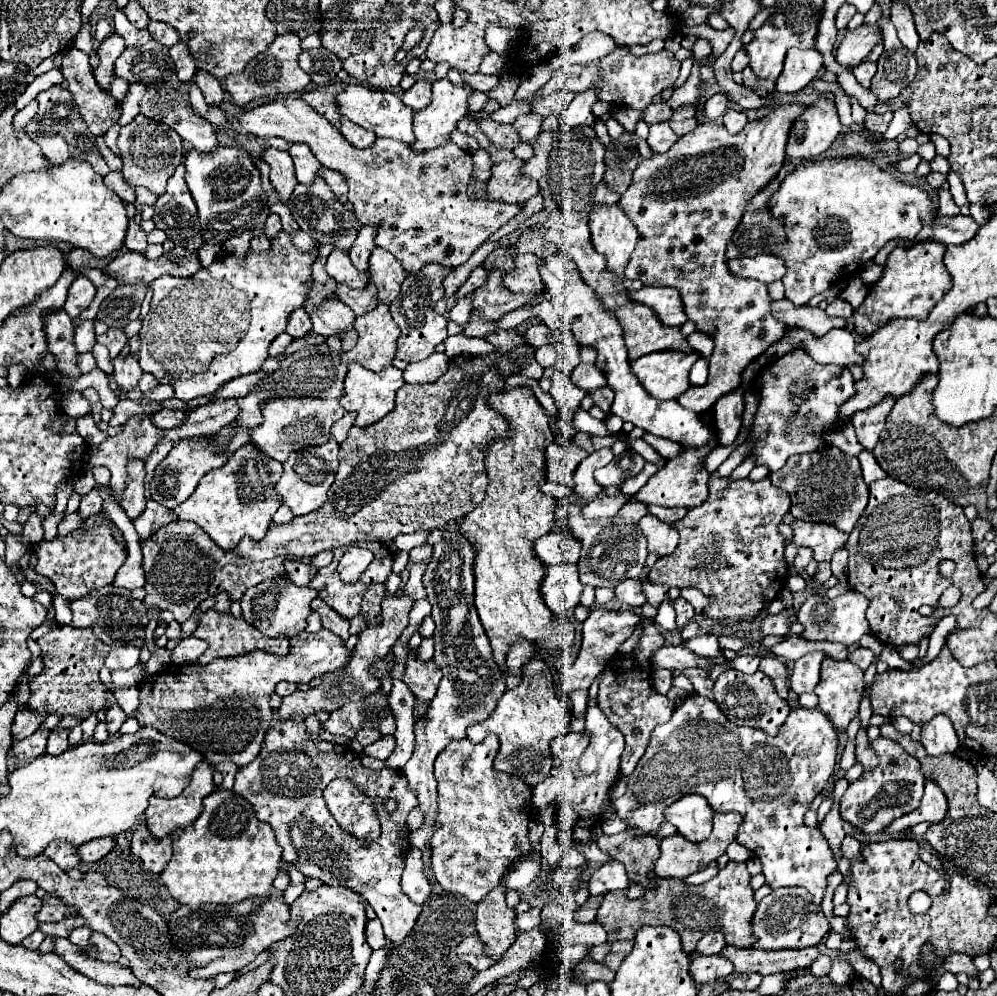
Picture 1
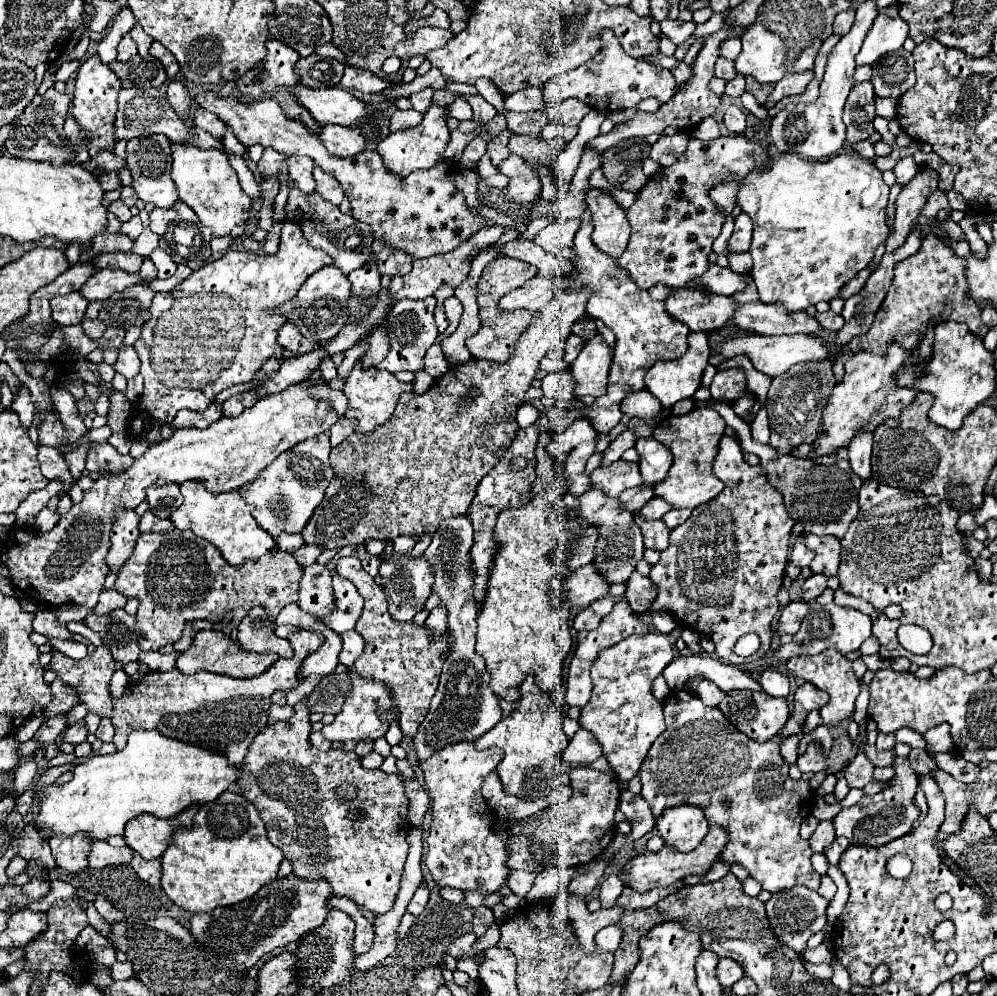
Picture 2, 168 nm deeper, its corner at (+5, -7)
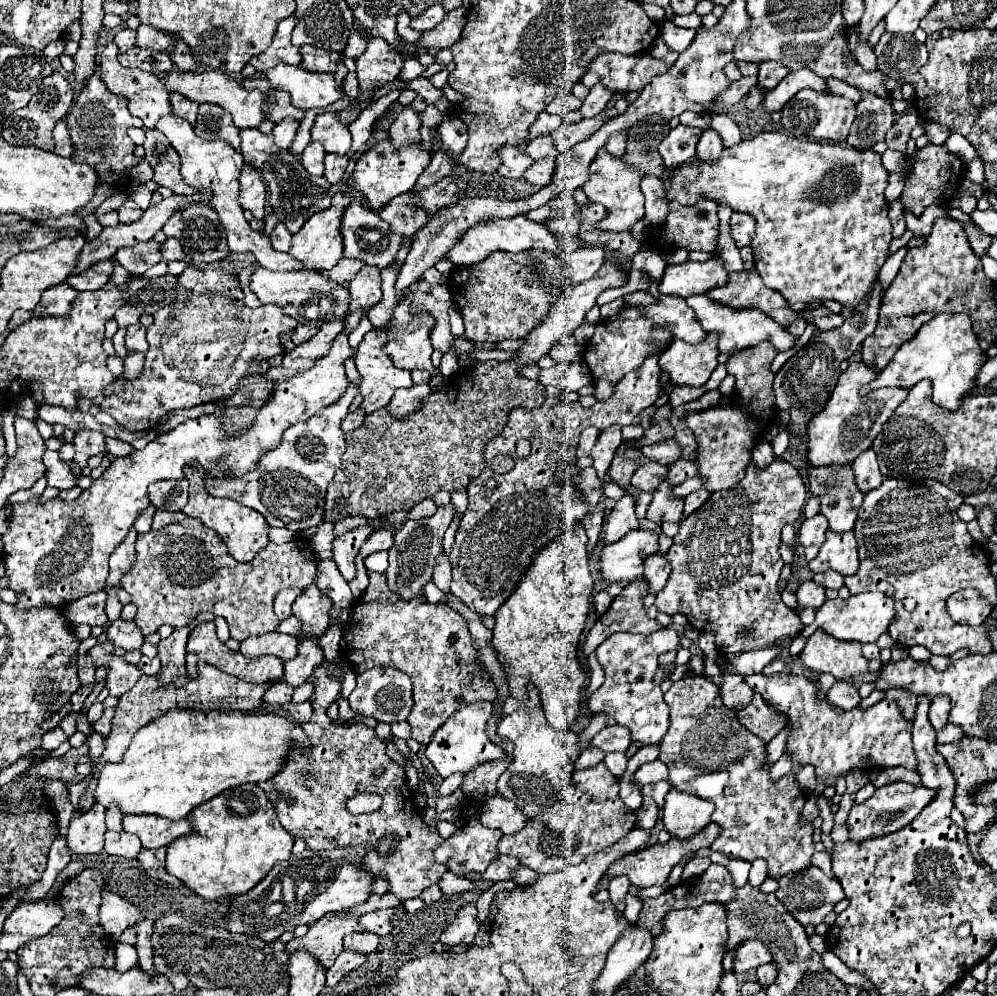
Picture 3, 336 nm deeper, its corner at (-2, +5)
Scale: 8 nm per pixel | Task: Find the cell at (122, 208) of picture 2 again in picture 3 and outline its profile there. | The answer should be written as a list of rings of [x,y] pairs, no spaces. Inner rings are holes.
[[[127,198],[127,200],[123,202],[123,206],[121,206],[117,212],[119,212],[119,222],[127,222],[127,224],[139,220],[141,214],[143,214],[143,210],[141,210],[131,198]]]

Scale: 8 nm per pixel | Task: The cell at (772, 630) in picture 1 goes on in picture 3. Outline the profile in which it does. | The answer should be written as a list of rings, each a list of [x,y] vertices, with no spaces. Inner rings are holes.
[[[803,582],[795,596],[797,596],[797,602],[801,606],[817,610],[825,602],[825,588],[815,584],[815,582]]]

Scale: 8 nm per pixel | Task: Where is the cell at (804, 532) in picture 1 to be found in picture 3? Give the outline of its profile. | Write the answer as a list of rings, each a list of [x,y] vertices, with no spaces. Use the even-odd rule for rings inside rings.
[[[827,530],[827,540],[821,546],[817,558],[809,562],[809,568],[813,572],[835,570],[841,572],[843,576],[855,574],[859,568],[859,558],[857,558],[857,542],[853,532]]]

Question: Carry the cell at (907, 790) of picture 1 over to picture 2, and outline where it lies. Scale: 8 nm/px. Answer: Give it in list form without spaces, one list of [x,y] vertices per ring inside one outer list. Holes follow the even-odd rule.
[[[896,756],[896,764],[892,764],[896,770],[896,776],[892,778],[892,786],[874,794],[874,796],[864,796],[860,804],[852,808],[844,808],[838,812],[834,818],[834,830],[836,836],[848,838],[850,844],[860,844],[860,846],[884,846],[904,834],[910,832],[912,824],[920,816],[918,806],[914,804],[914,794],[918,790],[918,776],[908,768],[908,760]]]

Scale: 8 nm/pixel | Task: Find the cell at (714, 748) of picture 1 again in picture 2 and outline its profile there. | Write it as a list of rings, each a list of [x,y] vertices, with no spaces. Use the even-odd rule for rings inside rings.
[[[688,690],[670,692],[668,700],[664,702],[664,720],[668,724],[666,732],[652,744],[642,768],[642,798],[648,800],[654,818],[662,814],[668,806],[678,804],[692,804],[704,810],[710,824],[722,826],[728,832],[728,842],[720,852],[720,860],[728,864],[744,866],[752,878],[756,878],[764,890],[780,892],[792,886],[808,886],[818,890],[820,874],[810,864],[810,844],[802,840],[798,830],[804,816],[810,814],[812,808],[812,790],[808,782],[792,780],[788,776],[788,764],[780,756],[780,736],[774,736],[768,742],[754,742],[752,738],[744,736],[724,718],[720,708],[704,706],[702,700]]]

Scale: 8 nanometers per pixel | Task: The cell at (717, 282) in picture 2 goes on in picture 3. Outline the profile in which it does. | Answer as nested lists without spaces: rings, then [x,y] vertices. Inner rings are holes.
[[[715,256],[707,262],[685,262],[667,266],[659,284],[659,292],[687,298],[727,284],[729,276],[731,274],[725,270],[725,262]]]

